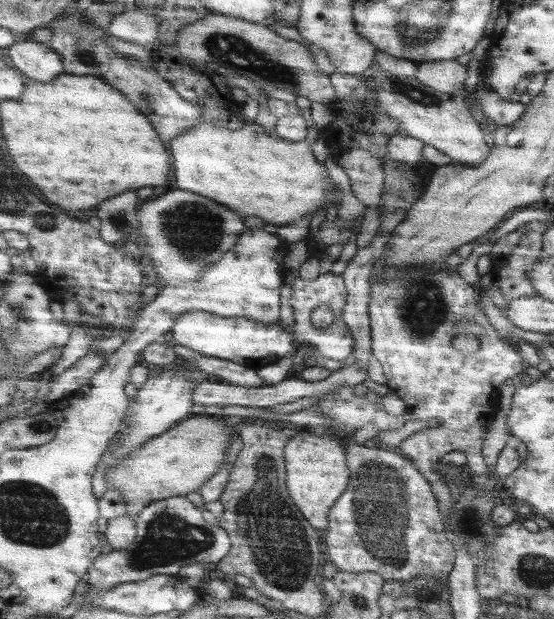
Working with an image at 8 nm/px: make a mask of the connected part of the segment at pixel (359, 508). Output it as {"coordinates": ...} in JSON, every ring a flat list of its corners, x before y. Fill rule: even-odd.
{"coordinates":[[319,429,323,437,339,439,341,445,347,449,351,483,347,493,337,501,329,515,329,529,325,531,327,541,327,559,337,567,337,571,351,571,351,573,379,573,393,581,411,581,423,575,435,575,439,579,449,581,449,573,453,573,457,563,457,547,453,539,449,539,447,531,447,517,441,509,441,501,433,483,421,473,417,463,401,457,385,447,365,447,355,443,351,433,333,433,329,429]]}

